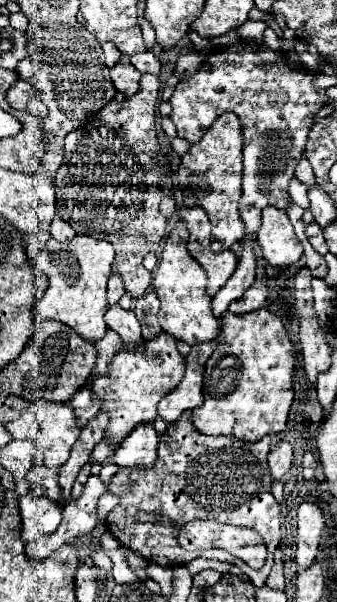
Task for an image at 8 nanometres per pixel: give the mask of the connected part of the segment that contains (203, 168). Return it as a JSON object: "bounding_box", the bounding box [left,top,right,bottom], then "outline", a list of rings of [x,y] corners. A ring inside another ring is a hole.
{"bounding_box":[174,113,246,251],"outline":[[[222,113],[204,137],[190,145],[182,155],[174,185],[182,191],[182,197],[192,205],[200,205],[212,223],[212,249],[224,251],[232,243],[242,241],[246,225],[238,213],[238,201],[242,195],[242,125],[234,113]]]}

